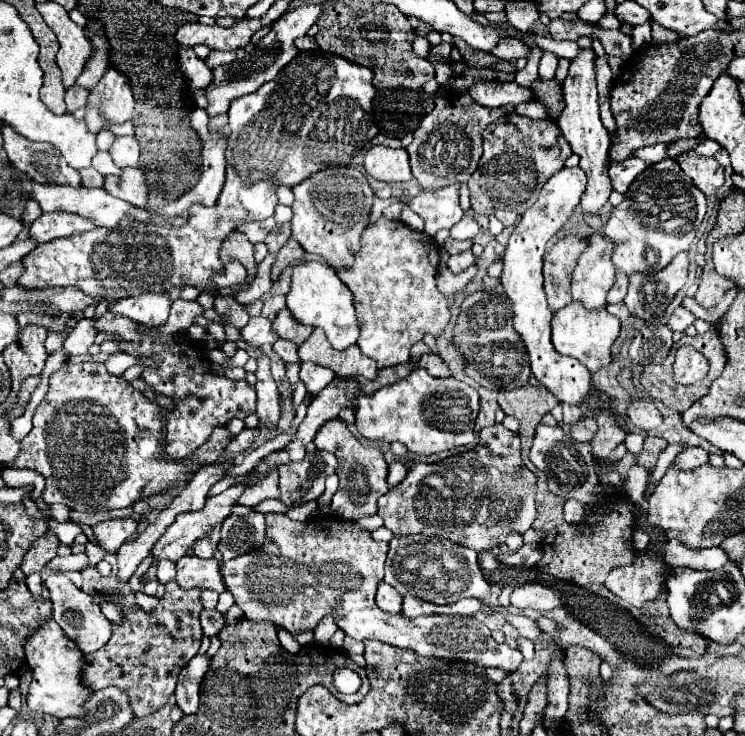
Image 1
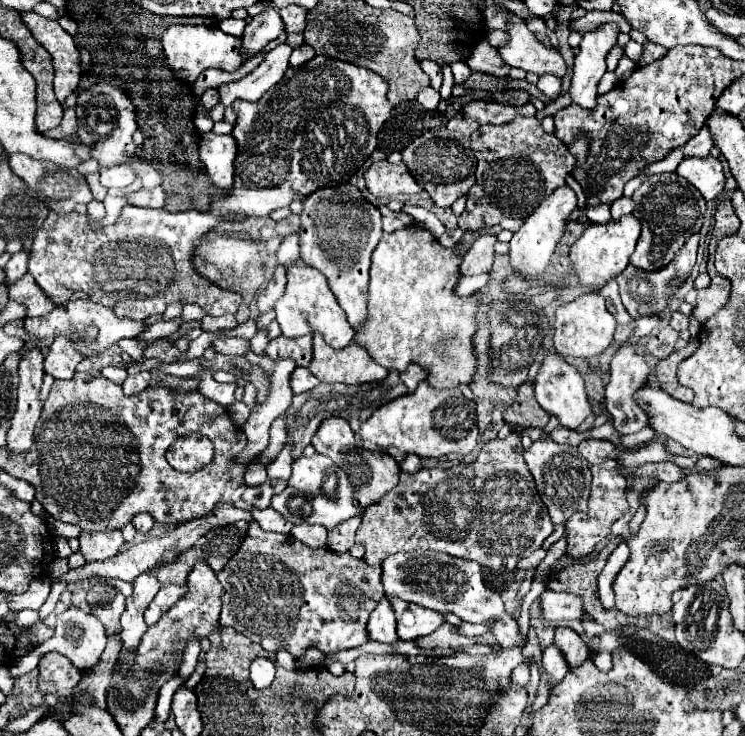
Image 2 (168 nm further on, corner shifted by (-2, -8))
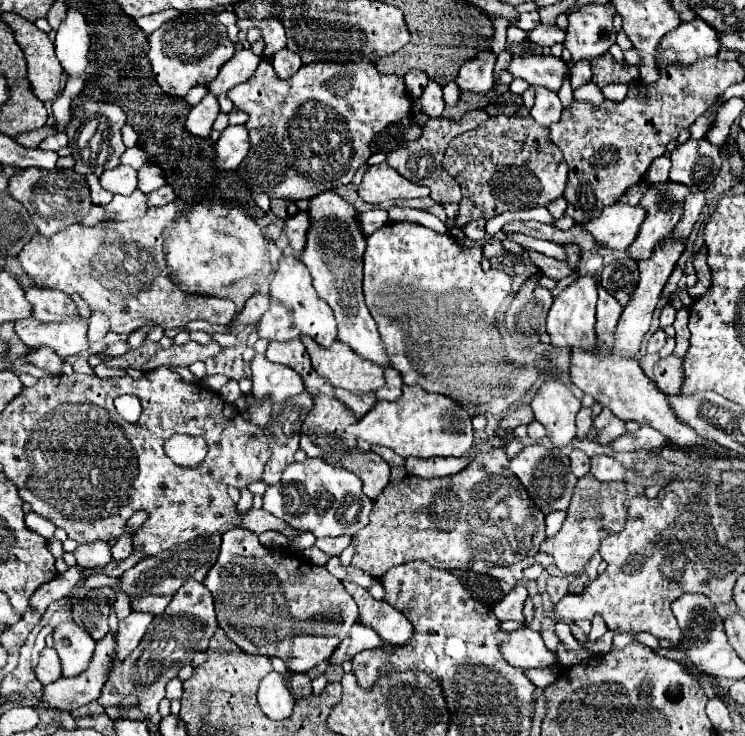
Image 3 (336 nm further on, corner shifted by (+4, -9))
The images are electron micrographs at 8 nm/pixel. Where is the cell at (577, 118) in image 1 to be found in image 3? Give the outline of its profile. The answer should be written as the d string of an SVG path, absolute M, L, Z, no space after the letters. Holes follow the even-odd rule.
M611 1L605 5L581 5L579 11L569 13L569 29L563 45L571 51L571 61L595 59L607 53L615 43L613 17L615 7Z

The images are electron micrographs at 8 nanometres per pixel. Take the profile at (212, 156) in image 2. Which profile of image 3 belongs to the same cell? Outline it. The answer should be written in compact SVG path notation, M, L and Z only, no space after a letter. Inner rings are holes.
M235 125L227 127L219 141L215 143L215 165L219 169L237 169L241 159L249 153L251 143L249 143L249 131L245 125Z

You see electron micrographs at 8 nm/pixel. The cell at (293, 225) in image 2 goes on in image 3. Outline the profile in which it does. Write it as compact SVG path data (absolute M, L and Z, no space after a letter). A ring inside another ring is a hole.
M271 199L271 211L277 217L281 217L281 219L289 219L299 209L297 209L297 203L293 203L293 201L287 201L287 199Z

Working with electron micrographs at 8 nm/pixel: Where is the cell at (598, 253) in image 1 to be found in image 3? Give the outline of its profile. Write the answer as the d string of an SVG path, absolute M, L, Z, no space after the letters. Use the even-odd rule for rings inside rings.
M615 203L605 207L597 219L585 223L583 229L589 231L603 247L613 251L623 251L639 235L645 217L647 217L647 209L641 205L633 207L625 203Z

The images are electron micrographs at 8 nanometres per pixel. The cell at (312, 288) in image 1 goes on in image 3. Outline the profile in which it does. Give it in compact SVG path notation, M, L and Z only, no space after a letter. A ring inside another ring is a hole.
M281 255L279 267L275 269L273 281L269 285L269 311L257 323L257 335L267 341L291 341L303 335L309 335L319 345L327 347L337 339L335 317L331 315L331 307L323 303L317 291L311 285L311 275L307 267L295 255Z

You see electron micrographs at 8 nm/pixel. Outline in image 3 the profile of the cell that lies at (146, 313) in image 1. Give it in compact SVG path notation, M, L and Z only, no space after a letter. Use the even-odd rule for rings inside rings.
M35 317L15 321L15 333L19 339L31 347L51 347L59 357L77 355L79 351L89 349L87 341L87 319L69 319L63 323L43 323Z

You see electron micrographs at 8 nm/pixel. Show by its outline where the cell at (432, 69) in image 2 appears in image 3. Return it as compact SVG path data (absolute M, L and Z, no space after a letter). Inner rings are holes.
M409 71L405 75L405 85L407 85L407 91L411 97L421 97L427 83L429 83L429 79L421 71Z

